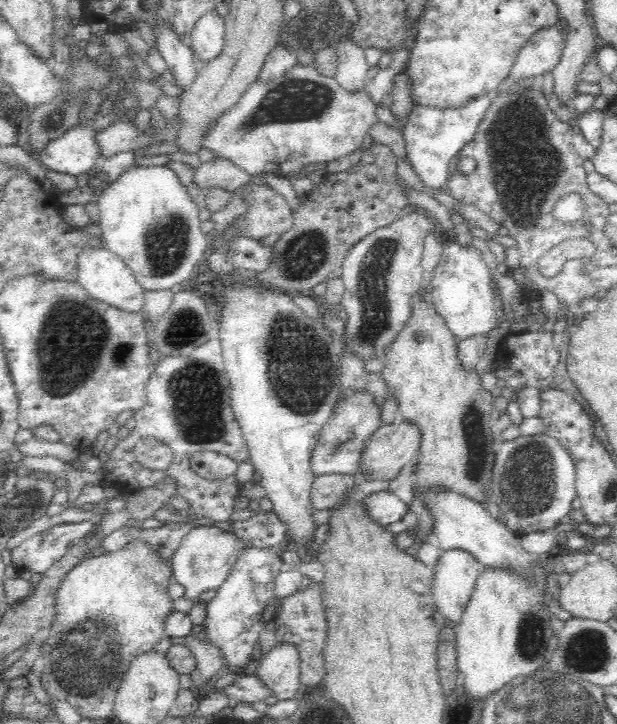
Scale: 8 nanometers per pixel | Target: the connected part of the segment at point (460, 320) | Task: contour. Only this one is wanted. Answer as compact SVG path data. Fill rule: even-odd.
M454 236L442 239L443 252L432 272L430 299L436 313L445 320L457 340L472 334L486 334L498 326L490 282L490 272L484 263L482 252L474 246L461 246Z

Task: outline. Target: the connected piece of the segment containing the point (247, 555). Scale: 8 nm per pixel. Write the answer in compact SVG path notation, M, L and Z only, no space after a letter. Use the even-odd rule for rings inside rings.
M245 547L216 596L207 603L204 622L209 643L224 651L227 670L241 671L251 660L254 647L259 643L260 632L265 627L261 613L274 596L274 578L285 569L282 559L272 547Z

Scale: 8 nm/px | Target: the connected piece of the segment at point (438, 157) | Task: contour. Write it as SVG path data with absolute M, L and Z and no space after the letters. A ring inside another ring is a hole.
M492 94L478 95L456 106L422 106L414 104L402 129L406 154L412 169L429 189L438 189L448 181L448 168L455 162L462 146L468 144L477 130L478 122L489 110Z

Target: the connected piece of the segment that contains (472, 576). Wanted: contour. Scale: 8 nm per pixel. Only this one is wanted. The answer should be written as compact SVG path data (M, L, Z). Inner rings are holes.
M452 548L442 554L433 568L435 572L431 584L431 593L434 604L440 614L444 615L444 618L456 624L460 620L460 612L464 610L464 606L466 606L466 602L472 594L475 581L478 579L480 572L485 570L485 567L470 552L460 550L460 548Z

